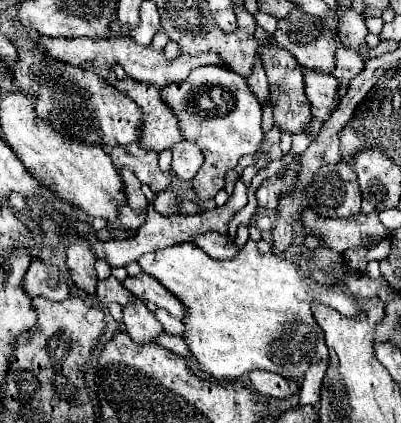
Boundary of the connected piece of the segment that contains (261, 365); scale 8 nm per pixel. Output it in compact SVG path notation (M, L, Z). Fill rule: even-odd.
M251 239L231 261L211 259L195 243L179 243L161 251L141 255L137 265L141 267L143 273L157 279L169 293L173 293L185 305L187 315L183 317L183 325L185 325L183 339L189 347L189 353L197 361L199 371L211 375L217 381L239 379L241 375L251 373L255 369L267 369L299 381L311 363L329 359L323 331L315 323L311 313L313 299L337 307L337 311L347 317L355 317L359 311L351 297L341 295L337 287L327 287L313 281L307 273L297 271L297 265L293 261L287 261L273 253L259 255L257 243Z

